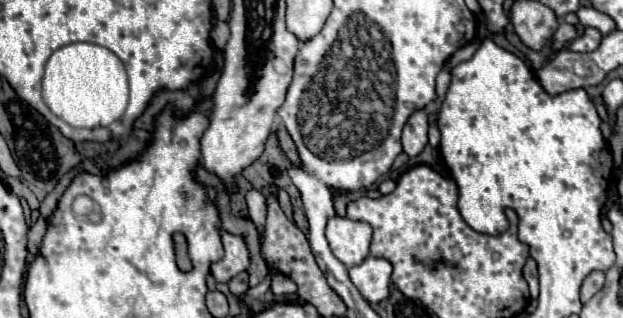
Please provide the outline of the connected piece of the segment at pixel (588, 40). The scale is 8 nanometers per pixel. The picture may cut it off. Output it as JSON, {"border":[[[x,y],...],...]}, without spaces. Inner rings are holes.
{"border":[[[584,27],[584,33],[570,43],[570,51],[578,51],[578,53],[594,51],[594,49],[598,49],[600,41],[602,41],[602,33],[598,29]]]}

